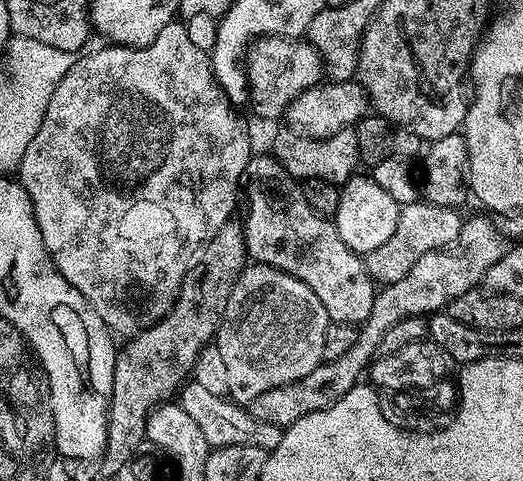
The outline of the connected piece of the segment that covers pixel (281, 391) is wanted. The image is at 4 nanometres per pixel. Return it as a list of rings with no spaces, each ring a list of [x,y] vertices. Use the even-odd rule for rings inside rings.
[[[467,216],[452,248],[428,251],[428,255],[416,259],[416,264],[408,271],[408,275],[404,275],[404,279],[381,286],[375,292],[372,311],[358,330],[356,344],[345,355],[318,365],[316,371],[304,375],[304,379],[296,379],[296,383],[272,387],[272,391],[256,395],[256,399],[249,402],[250,413],[256,415],[256,419],[264,419],[264,423],[285,427],[296,423],[296,419],[304,419],[304,415],[312,415],[312,411],[324,411],[324,407],[332,407],[332,403],[344,399],[344,395],[348,395],[348,391],[352,391],[352,387],[363,380],[375,360],[384,334],[390,328],[396,327],[400,319],[433,315],[445,310],[460,295],[479,288],[486,280],[487,271],[500,263],[507,248],[506,237],[493,220]]]

